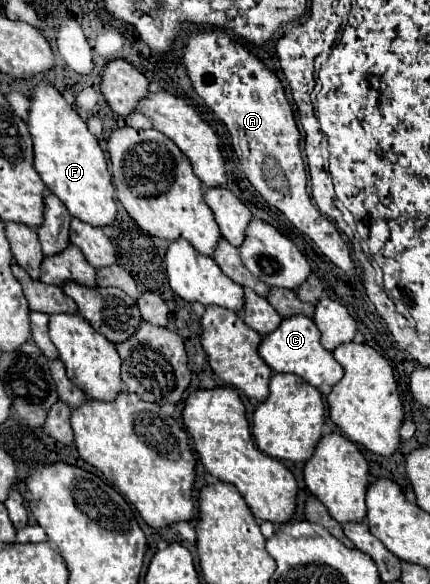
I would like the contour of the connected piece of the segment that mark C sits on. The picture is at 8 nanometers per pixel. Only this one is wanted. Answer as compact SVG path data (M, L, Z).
M293 315L285 321L281 321L281 325L273 333L263 337L259 355L273 369L273 373L299 375L303 381L307 381L313 387L319 387L323 383L333 387L343 377L343 367L335 361L331 351L323 349L323 345L319 343L319 337L321 335L319 335L319 329L315 327L313 319L309 319L305 315Z

